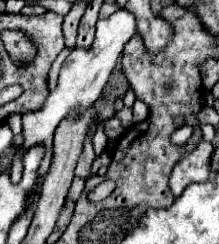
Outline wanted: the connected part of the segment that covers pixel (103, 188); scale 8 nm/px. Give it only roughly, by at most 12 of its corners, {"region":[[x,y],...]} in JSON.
{"region":[[105,180],[89,192],[92,202],[102,201],[110,196],[115,183]]}

